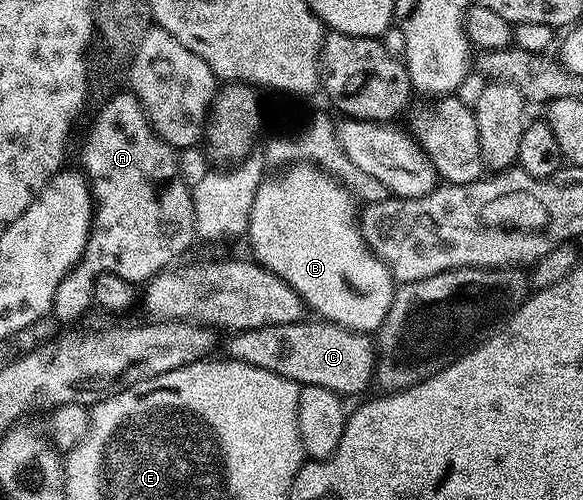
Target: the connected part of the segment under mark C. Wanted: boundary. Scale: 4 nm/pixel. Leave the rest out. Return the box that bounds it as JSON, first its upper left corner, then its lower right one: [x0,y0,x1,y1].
[224,319,377,395]

